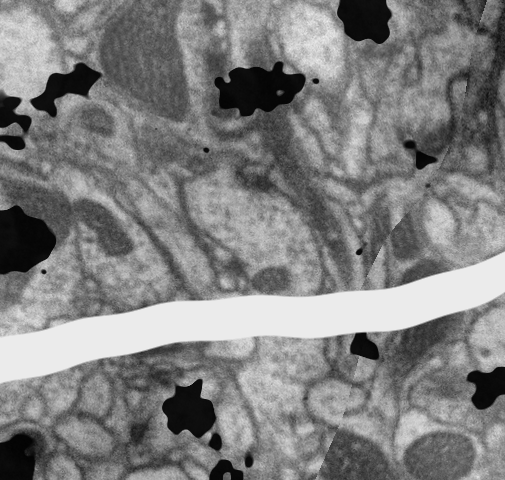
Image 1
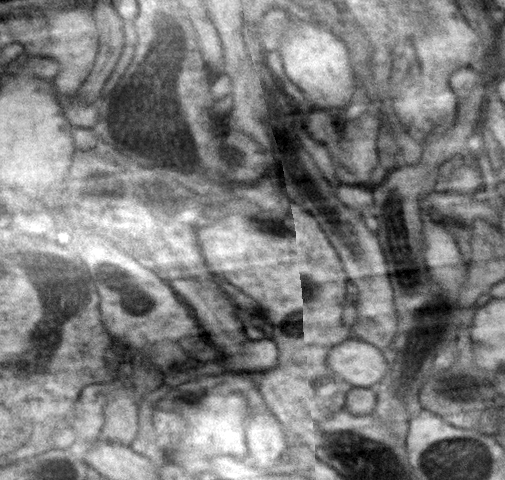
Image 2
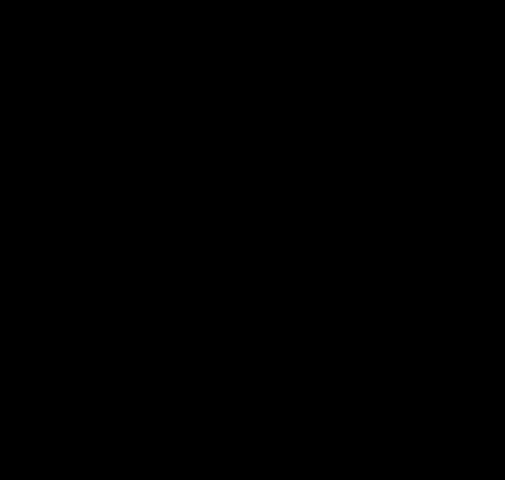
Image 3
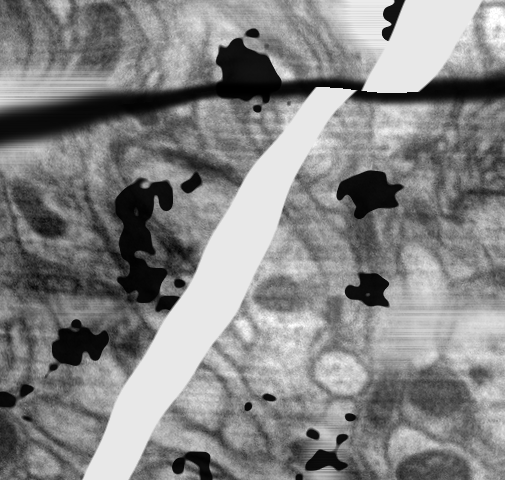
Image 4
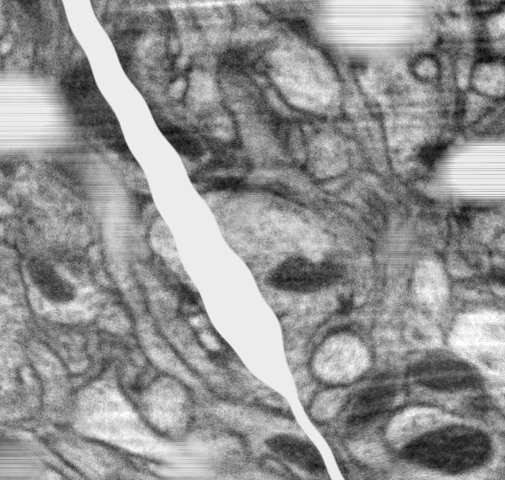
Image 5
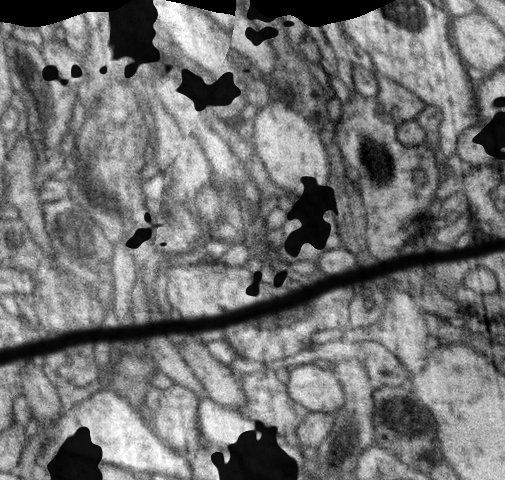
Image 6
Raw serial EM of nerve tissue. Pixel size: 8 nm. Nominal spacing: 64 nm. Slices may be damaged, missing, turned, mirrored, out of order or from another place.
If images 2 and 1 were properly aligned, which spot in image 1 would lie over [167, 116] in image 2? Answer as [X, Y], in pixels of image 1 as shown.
[161, 55]

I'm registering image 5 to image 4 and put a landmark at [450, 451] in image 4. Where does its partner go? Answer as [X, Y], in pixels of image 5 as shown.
[471, 423]

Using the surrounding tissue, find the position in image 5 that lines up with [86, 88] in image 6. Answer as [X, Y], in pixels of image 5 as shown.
[105, 0]

